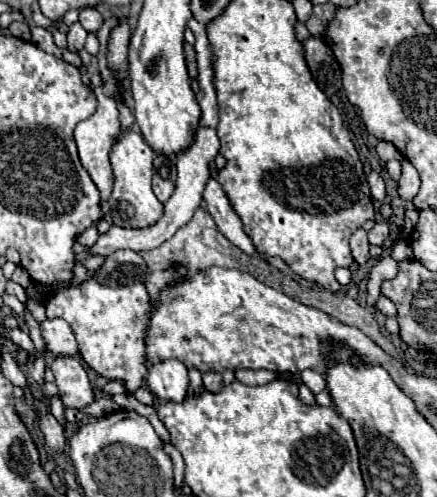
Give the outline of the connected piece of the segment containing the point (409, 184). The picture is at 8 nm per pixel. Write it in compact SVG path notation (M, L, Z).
M403 158L403 174L399 180L399 196L403 200L413 200L419 192L421 180L419 180L419 172L409 164L409 160Z

